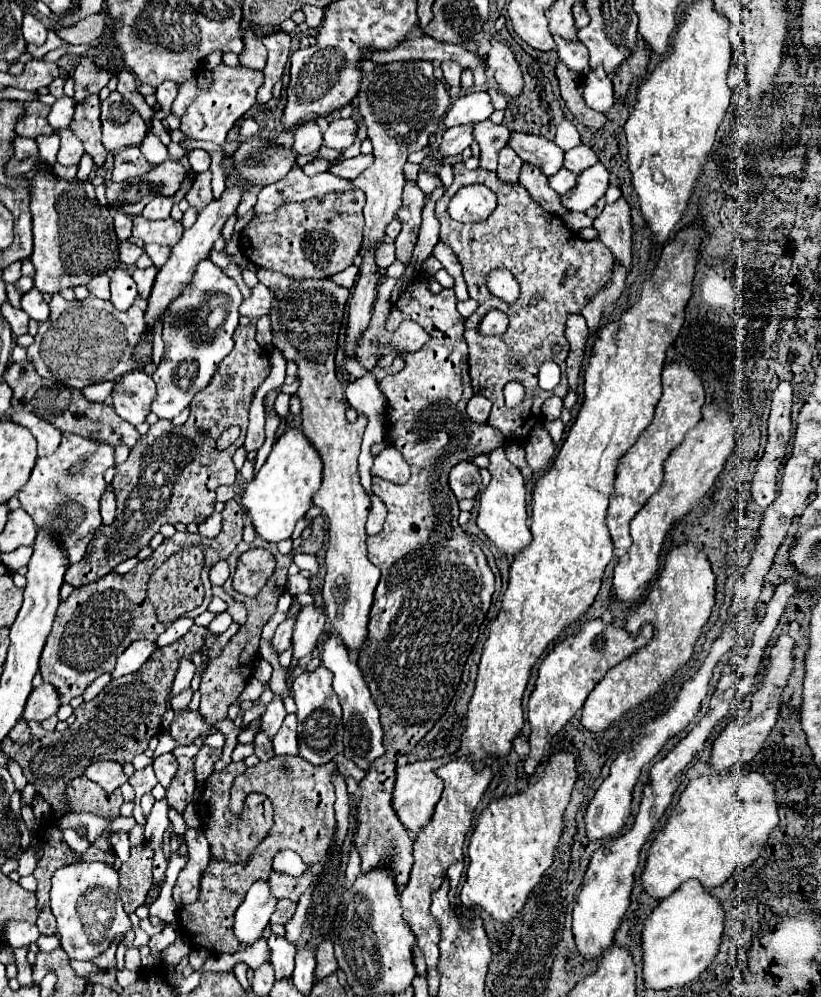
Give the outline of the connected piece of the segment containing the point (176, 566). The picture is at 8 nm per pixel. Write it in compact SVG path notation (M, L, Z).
M187 547L171 555L149 579L147 597L157 611L159 621L175 621L181 615L197 609L203 603L203 585L201 585L201 567L203 567L203 551L199 547Z

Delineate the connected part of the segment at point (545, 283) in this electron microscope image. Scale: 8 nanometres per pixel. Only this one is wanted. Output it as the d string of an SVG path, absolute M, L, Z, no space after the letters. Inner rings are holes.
M455 163L453 165L453 171L455 171L455 181L447 188L445 194L439 201L437 201L437 207L435 207L435 215L441 223L441 233L439 233L439 239L449 245L453 249L453 253L457 255L461 267L463 267L463 277L465 277L465 283L467 283L467 289L469 289L469 295L471 299L475 299L479 303L477 311L467 319L467 331L465 331L465 339L467 339L467 345L469 345L469 377L471 377L471 387L473 387L473 393L477 395L483 395L487 399L493 401L493 409L491 409L491 415L487 419L487 425L499 429L507 441L517 441L517 443L525 443L531 435L531 431L543 421L543 413L541 413L541 407L545 403L545 399L557 395L561 399L567 397L569 393L569 383L567 383L567 377L565 377L565 359L567 359L567 339L565 339L565 321L567 321L567 315L579 315L581 309L603 289L611 283L611 277L613 277L613 267L615 267L615 257L611 255L611 251L599 241L599 239L593 239L593 241L583 241L577 233L573 233L565 221L557 215L551 215L547 213L543 207L539 207L539 203L535 203L529 195L527 195L527 189L517 185L517 187L509 187L509 183L503 183L497 179L497 175L493 171L485 171L485 169L475 169L475 171L469 171L465 168L463 163ZM474 183L483 183L487 185L495 195L497 195L497 207L493 211L493 215L489 219L485 219L483 223L459 223L455 219L449 217L447 207L450 199L454 194L465 185ZM569 267L575 267L575 275L569 277L567 275L567 269ZM495 269L507 269L513 273L513 277L517 279L519 287L521 287L521 293L519 293L519 299L515 303L505 303L503 299L491 295L487 291L487 275ZM537 297L537 303L533 305L531 299ZM491 309L499 309L503 311L507 317L509 317L509 327L503 335L499 337L487 337L487 335L481 335L477 331L477 325L479 321L485 317L485 313L489 313ZM553 345L561 345L561 351L555 353L553 351ZM517 359L523 359L525 363L525 369L517 369L513 363ZM545 361L555 361L559 367L561 367L561 383L551 389L551 391L543 391L537 383L537 373L539 373L539 367L545 363ZM509 381L519 381L523 387L525 387L525 399L523 403L519 403L515 409L507 409L505 403L503 403L503 387L505 383Z

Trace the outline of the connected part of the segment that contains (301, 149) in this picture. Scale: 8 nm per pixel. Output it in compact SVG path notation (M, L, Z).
M305 123L303 127L299 127L299 131L295 131L293 151L297 155L311 155L317 153L321 147L323 147L323 135L317 123Z

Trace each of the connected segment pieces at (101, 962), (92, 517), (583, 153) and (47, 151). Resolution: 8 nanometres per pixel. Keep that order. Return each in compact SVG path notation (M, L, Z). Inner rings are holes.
M124 934L117 935L113 941L111 942L111 945L105 951L105 953L102 953L99 957L95 958L92 963L95 963L97 967L101 970L111 970L112 968L116 967L116 957L115 953L117 950L117 943L124 940Z
M63 433L59 449L49 457L37 459L31 479L17 493L21 507L31 515L35 525L41 529L49 523L55 535L65 543L69 551L69 563L75 563L85 555L91 535L101 525L100 499L105 491L103 473L113 465L115 465L115 449L111 445L95 443L75 433ZM79 457L87 459L83 473L69 475L69 467L75 465Z
M579 145L579 147L575 147L575 149L571 149L571 151L565 153L565 163L563 163L563 167L569 169L571 173L575 173L575 175L581 175L587 167L595 165L597 161L599 161L599 159L597 159L597 155L595 155L595 151L593 151L591 147Z
M49 135L49 137L35 137L41 153L41 161L45 161L49 167L55 165L57 161L57 151L59 151L59 135Z

